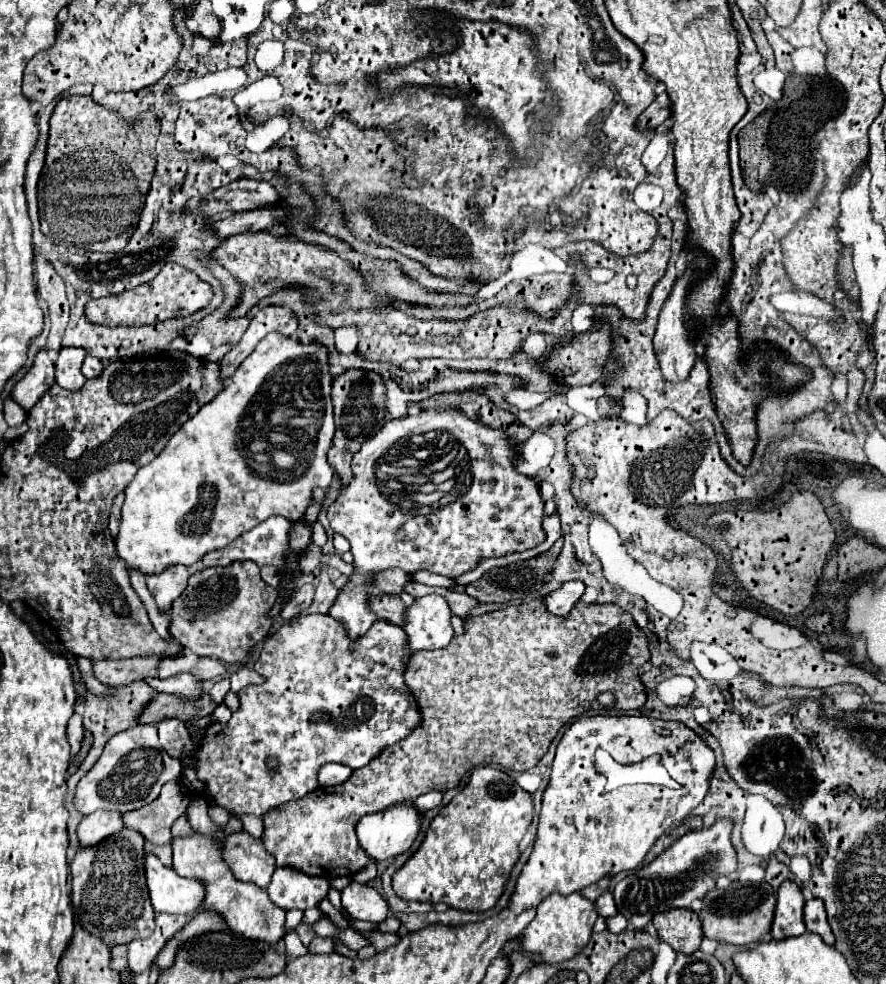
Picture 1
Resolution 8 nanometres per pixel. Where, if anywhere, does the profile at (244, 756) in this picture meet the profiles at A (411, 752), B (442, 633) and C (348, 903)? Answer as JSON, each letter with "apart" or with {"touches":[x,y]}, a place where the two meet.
{"A":{"touches":[412,728]},"B":{"touches":[405,642]},"C":"apart"}

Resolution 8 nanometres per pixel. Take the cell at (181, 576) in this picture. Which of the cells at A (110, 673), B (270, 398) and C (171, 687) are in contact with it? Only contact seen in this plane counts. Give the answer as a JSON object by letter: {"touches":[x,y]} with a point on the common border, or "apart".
{"A":"apart","B":{"touches":[167,567]},"C":"apart"}

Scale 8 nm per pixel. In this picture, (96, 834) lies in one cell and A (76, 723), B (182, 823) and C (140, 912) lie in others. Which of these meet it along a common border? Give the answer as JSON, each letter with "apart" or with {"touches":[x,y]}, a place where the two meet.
{"A":"apart","B":"apart","C":{"touches":[102,841]}}

